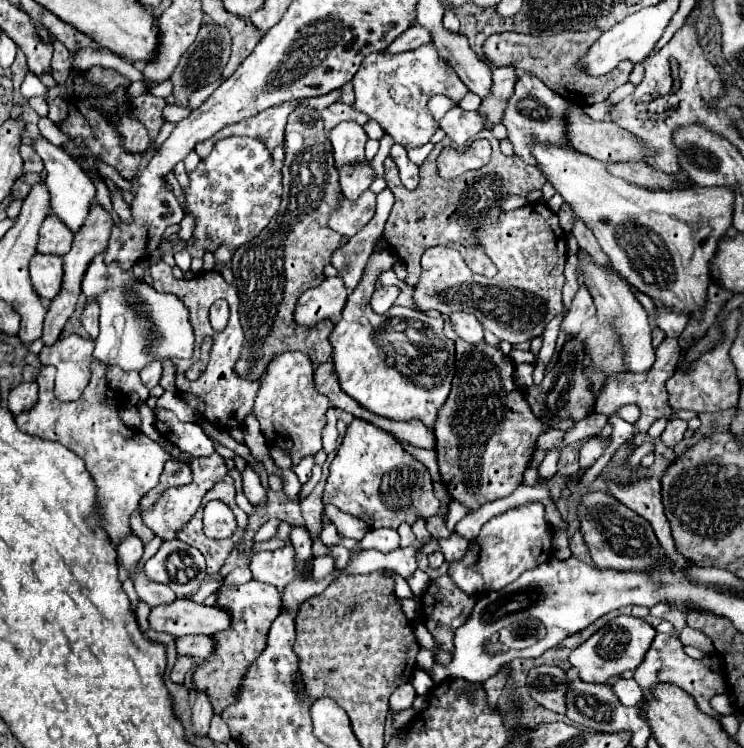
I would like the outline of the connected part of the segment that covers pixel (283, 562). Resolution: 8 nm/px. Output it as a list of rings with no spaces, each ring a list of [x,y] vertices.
[[[286,544],[274,552],[258,552],[250,560],[254,580],[274,584],[282,594],[292,580],[302,580],[304,572],[296,568],[296,552],[292,544]]]

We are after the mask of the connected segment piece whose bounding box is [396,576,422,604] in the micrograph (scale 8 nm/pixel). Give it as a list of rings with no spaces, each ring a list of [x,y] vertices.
[[[398,576],[398,580],[396,580],[396,596],[398,596],[398,598],[412,598],[416,604],[422,604],[422,598],[416,596],[416,594],[410,590],[408,582],[406,582],[402,576]]]

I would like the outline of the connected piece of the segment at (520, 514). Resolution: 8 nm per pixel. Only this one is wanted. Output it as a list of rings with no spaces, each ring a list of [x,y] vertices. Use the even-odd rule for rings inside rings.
[[[538,502],[524,504],[488,520],[482,526],[480,534],[474,540],[470,540],[464,558],[458,562],[450,562],[448,576],[460,590],[464,590],[470,596],[502,590],[526,570],[532,570],[544,560],[548,560],[552,556],[550,542],[552,528],[544,520],[544,506]]]

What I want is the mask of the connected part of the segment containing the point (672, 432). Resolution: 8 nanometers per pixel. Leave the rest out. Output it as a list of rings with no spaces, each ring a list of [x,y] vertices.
[[[670,420],[660,438],[662,438],[662,442],[664,442],[668,448],[674,448],[676,444],[682,442],[686,428],[688,428],[688,426],[686,426],[684,420]]]

